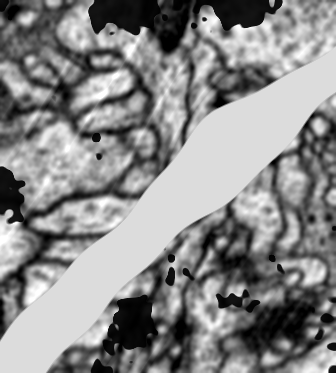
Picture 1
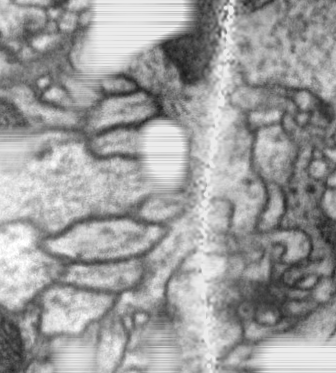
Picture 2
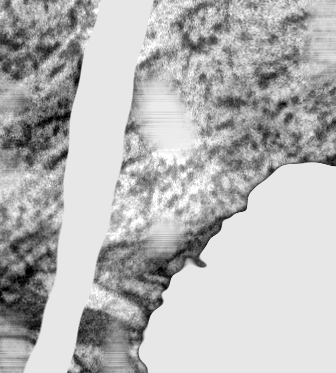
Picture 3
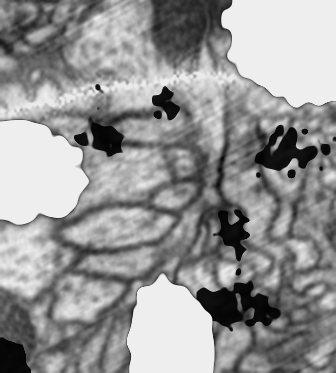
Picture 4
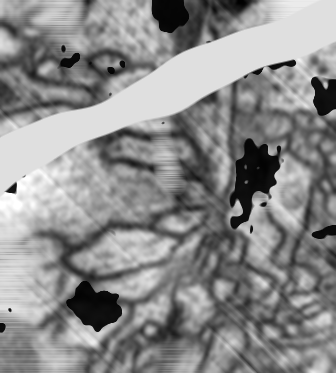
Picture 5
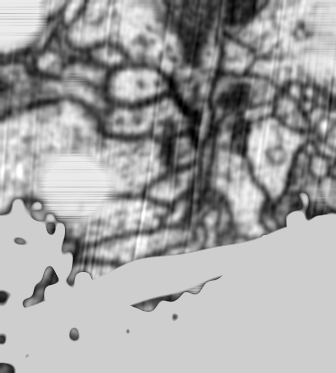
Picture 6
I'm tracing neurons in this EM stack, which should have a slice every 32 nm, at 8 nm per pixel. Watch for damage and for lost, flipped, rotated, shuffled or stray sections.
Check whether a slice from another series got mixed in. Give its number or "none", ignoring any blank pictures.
3

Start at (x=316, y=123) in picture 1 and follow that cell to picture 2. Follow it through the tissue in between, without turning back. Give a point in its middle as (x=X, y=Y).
(x=306, y=103)

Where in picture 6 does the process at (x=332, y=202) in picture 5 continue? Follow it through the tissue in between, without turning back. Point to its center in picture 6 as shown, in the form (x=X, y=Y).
(x=320, y=167)

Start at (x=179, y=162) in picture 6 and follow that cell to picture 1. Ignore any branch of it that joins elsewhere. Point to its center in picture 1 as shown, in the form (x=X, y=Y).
(x=145, y=143)

